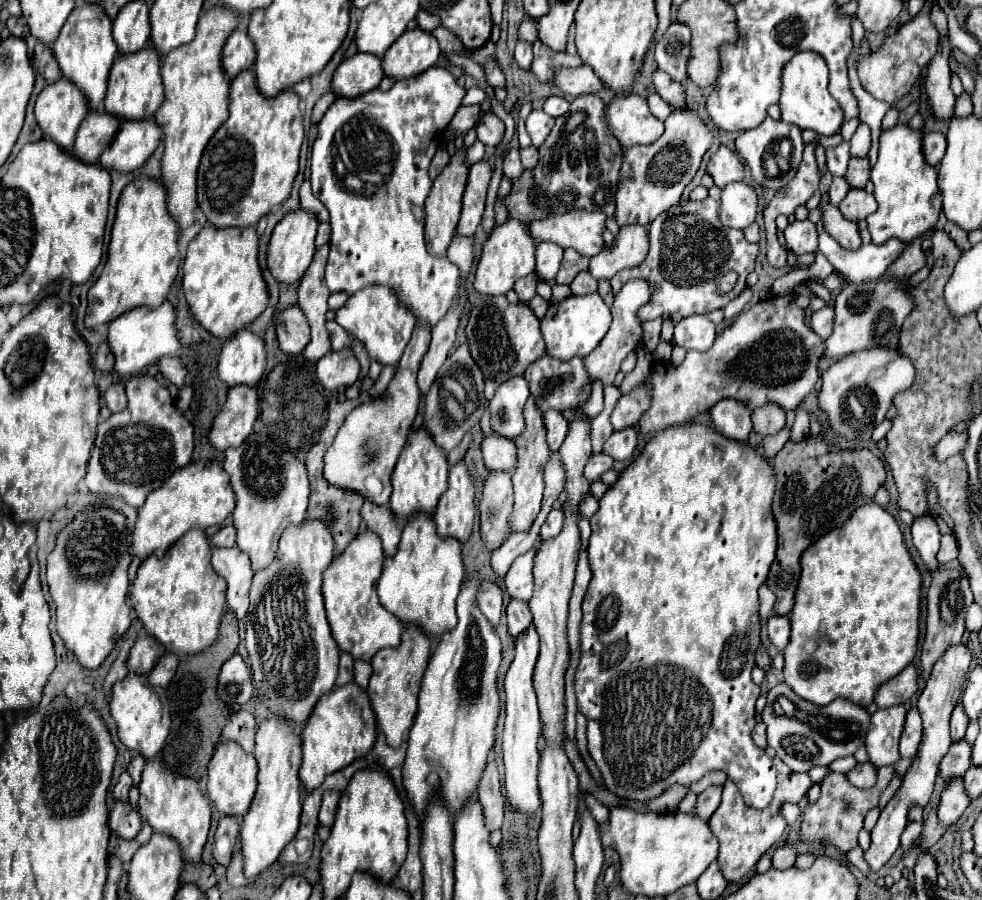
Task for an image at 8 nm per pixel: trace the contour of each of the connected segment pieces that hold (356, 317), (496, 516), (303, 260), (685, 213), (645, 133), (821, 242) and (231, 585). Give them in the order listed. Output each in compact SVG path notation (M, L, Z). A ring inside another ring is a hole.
M380 283L356 291L348 299L348 303L336 313L336 321L358 341L364 343L368 357L380 361L382 365L396 365L400 361L416 325L416 319L412 319L412 315L404 311L404 303L396 299L396 291Z
M488 473L488 479L484 481L482 487L482 501L480 501L480 531L484 545L494 551L498 549L508 537L510 537L510 515L514 507L514 491L512 491L512 481L508 473Z
M298 207L296 211L286 213L284 219L274 227L274 233L272 233L272 239L268 245L268 265L270 265L276 281L288 283L290 287L300 283L300 279L302 279L304 271L308 269L312 255L316 251L314 237L316 237L318 225L320 225L320 221L318 221L318 215L314 211Z
M706 199L706 201L700 201L700 203L694 203L694 201L688 201L686 205L676 205L672 207L670 211L666 211L664 215L658 215L650 227L648 227L648 235L650 235L650 253L646 255L646 259L632 267L632 269L626 269L626 271L620 271L612 281L612 291L618 293L630 279L650 279L654 283L660 285L660 289L656 291L654 299L640 309L640 319L656 319L656 317L662 317L664 313L666 315L672 315L672 313L680 313L682 317L688 317L688 315L694 315L694 313L700 313L700 315L708 315L716 309L724 309L724 305L728 301L732 301L736 295L740 295L740 291L746 287L746 277L754 271L754 261L756 261L756 255L758 255L758 245L754 243L748 243L744 239L744 233L740 229L732 229L732 227L726 227L720 223L720 203L714 201L714 199ZM730 271L736 271L738 275L738 281L734 285L732 291L728 293L720 293L718 291L718 285L722 281L724 275L728 275Z
M640 95L614 99L606 109L612 135L622 147L648 145L664 133L664 123L650 113L648 101Z
M826 231L818 233L818 251L826 255L826 259L834 265L834 271L850 283L880 279L906 247L908 243L900 243L900 239L888 239L884 247L870 243L862 245L858 251L844 251Z
M212 547L212 567L214 571L226 579L228 583L228 609L234 611L238 619L242 619L248 611L248 591L252 583L252 567L248 555L238 547Z

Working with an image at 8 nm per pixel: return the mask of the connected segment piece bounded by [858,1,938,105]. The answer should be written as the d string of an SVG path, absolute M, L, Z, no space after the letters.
M926 1L920 15L916 15L906 25L902 25L894 37L890 37L886 43L882 43L882 47L878 51L874 51L870 57L866 57L858 65L860 83L874 99L884 101L888 105L894 105L896 101L900 101L912 89L912 85L916 83L924 65L928 65L928 61L936 55L938 31L934 27L934 23L930 21L930 9L932 9L932 1Z

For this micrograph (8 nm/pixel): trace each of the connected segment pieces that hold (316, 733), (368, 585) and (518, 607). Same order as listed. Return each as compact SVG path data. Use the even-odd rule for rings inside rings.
M354 681L328 691L328 695L316 703L316 711L312 711L312 719L308 719L302 731L302 763L298 777L306 791L316 789L326 775L344 769L356 759L364 759L370 753L374 739L376 717L370 707L368 693Z
M366 531L356 535L356 539L332 559L332 563L324 571L322 595L326 603L326 617L332 629L332 637L340 645L342 651L348 651L354 659L370 661L380 649L400 645L402 621L386 611L378 599L376 585L382 573L384 551L376 533Z
M512 599L508 603L506 617L508 617L508 633L512 637L516 637L518 633L522 633L532 623L532 615L528 611L528 603L520 603L518 599Z

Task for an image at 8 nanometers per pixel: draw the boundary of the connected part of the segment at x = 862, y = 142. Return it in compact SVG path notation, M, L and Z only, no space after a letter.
M860 123L850 141L850 155L852 157L866 157L870 149L870 127Z

